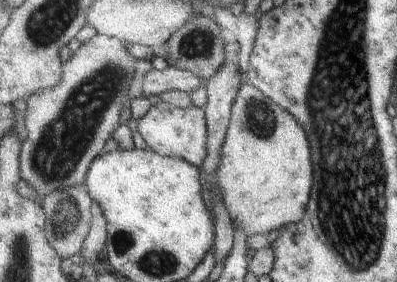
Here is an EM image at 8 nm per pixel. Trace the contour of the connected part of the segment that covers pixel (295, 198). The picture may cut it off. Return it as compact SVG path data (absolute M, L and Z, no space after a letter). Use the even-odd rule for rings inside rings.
M249 82L243 83L235 98L220 164L216 170L214 185L219 189L222 202L229 210L235 227L243 230L246 236L255 237L271 231L280 232L283 227L299 223L305 217L315 177L311 145L309 139L305 139L305 129L285 108Z

